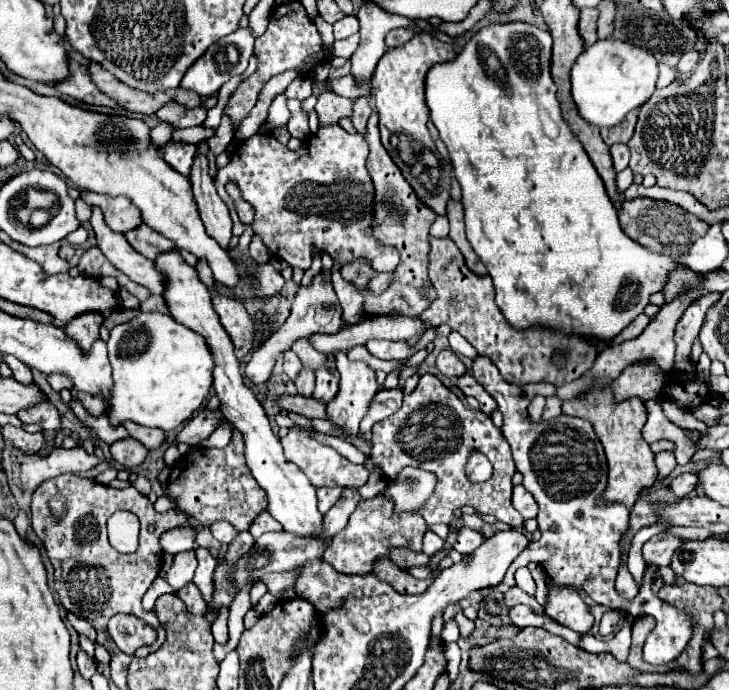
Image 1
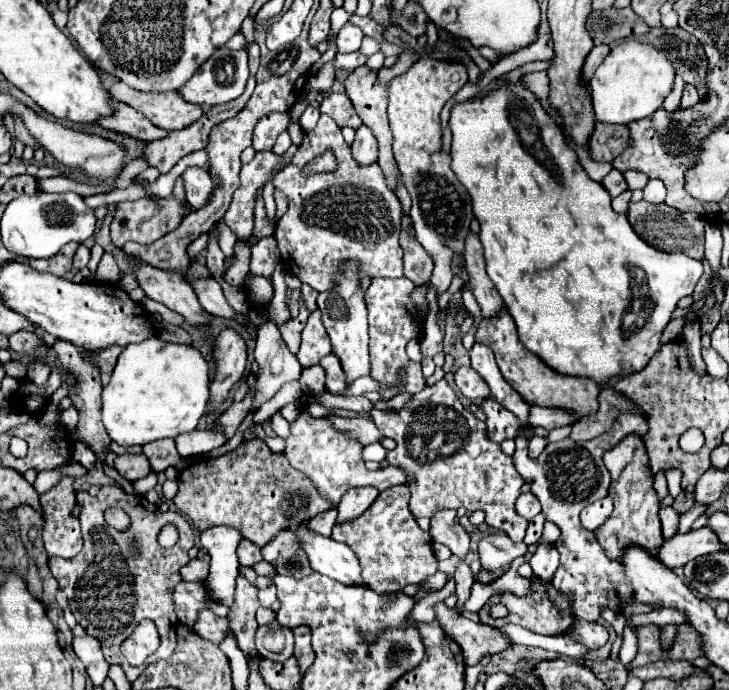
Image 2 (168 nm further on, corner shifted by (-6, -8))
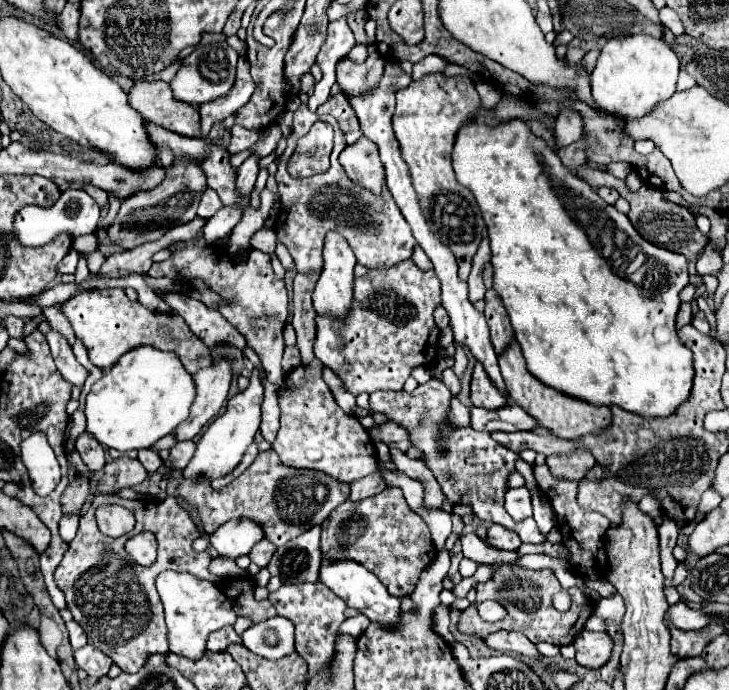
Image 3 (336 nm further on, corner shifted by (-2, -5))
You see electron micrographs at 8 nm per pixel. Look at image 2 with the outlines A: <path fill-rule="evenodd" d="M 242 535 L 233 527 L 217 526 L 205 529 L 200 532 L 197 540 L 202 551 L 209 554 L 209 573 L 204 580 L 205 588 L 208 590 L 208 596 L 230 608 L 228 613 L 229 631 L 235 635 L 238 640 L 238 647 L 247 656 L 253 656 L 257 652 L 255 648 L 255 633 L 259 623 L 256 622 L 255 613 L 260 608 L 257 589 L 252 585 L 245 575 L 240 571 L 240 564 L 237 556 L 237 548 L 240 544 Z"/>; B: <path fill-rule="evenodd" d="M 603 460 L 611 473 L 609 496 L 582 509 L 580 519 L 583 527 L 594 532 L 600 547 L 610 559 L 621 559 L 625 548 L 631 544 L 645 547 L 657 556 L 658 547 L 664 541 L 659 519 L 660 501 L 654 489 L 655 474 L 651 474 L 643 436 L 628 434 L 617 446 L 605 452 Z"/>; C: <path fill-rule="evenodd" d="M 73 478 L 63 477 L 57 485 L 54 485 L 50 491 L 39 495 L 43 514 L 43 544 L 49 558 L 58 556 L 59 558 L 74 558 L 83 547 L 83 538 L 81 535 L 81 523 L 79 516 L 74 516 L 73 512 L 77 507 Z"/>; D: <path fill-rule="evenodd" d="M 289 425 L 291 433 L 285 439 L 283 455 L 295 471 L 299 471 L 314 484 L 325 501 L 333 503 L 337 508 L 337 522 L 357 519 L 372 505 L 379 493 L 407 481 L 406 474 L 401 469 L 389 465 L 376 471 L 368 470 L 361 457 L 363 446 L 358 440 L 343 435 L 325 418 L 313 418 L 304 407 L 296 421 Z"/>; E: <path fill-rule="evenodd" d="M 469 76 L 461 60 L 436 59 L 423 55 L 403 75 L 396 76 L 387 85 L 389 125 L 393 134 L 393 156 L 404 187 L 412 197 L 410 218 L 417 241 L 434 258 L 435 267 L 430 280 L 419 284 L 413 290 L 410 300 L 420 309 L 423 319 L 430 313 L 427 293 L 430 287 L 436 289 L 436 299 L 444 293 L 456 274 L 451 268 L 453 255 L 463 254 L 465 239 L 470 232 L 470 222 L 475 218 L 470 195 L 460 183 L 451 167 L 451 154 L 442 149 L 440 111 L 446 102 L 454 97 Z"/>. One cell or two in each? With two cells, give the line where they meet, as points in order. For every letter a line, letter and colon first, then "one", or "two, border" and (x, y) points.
A: two, border (240, 571), (235, 579), (232, 602), (229, 607)
B: two, border (609, 496), (612, 502), (611, 512), (600, 526), (592, 530)
C: one
D: two, border (380, 492), (373, 486), (350, 488), (335, 506)
E: one

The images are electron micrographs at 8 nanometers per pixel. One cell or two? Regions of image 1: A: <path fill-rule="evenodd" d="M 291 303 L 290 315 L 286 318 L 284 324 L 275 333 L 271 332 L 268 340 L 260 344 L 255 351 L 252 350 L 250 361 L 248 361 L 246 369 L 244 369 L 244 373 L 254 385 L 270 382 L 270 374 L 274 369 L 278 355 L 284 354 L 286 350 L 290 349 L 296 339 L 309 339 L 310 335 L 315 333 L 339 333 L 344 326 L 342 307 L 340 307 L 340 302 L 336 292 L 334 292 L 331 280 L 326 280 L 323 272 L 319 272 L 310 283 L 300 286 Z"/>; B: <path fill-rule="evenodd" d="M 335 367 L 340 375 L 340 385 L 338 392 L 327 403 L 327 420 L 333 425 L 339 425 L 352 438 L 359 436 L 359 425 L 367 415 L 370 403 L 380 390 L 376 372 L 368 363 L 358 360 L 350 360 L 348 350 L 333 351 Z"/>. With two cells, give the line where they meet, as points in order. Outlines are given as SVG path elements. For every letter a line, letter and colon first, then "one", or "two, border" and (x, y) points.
A: one
B: one

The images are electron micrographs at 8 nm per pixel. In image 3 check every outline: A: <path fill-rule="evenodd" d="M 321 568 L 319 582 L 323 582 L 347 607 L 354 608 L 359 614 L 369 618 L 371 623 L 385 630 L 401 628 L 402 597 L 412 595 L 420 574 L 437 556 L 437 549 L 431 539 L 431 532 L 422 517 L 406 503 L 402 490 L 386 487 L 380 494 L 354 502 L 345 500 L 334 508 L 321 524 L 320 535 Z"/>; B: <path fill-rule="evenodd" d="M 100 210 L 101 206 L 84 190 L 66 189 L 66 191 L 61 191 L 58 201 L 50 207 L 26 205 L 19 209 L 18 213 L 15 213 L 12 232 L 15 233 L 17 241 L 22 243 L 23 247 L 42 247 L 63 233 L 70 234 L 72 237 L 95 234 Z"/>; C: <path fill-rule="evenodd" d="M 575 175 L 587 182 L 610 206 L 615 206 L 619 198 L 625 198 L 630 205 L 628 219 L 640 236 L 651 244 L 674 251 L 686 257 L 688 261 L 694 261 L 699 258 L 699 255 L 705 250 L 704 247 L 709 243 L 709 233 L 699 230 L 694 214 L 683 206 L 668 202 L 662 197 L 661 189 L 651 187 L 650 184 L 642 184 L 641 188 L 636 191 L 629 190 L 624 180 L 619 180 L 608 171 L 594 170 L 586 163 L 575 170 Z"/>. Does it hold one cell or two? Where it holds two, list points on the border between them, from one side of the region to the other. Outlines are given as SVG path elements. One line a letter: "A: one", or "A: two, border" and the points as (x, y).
A: two, border (322, 560), (346, 559), (361, 563), (393, 595), (401, 597)
B: one
C: two, border (596, 190), (606, 185), (613, 187), (621, 197)

